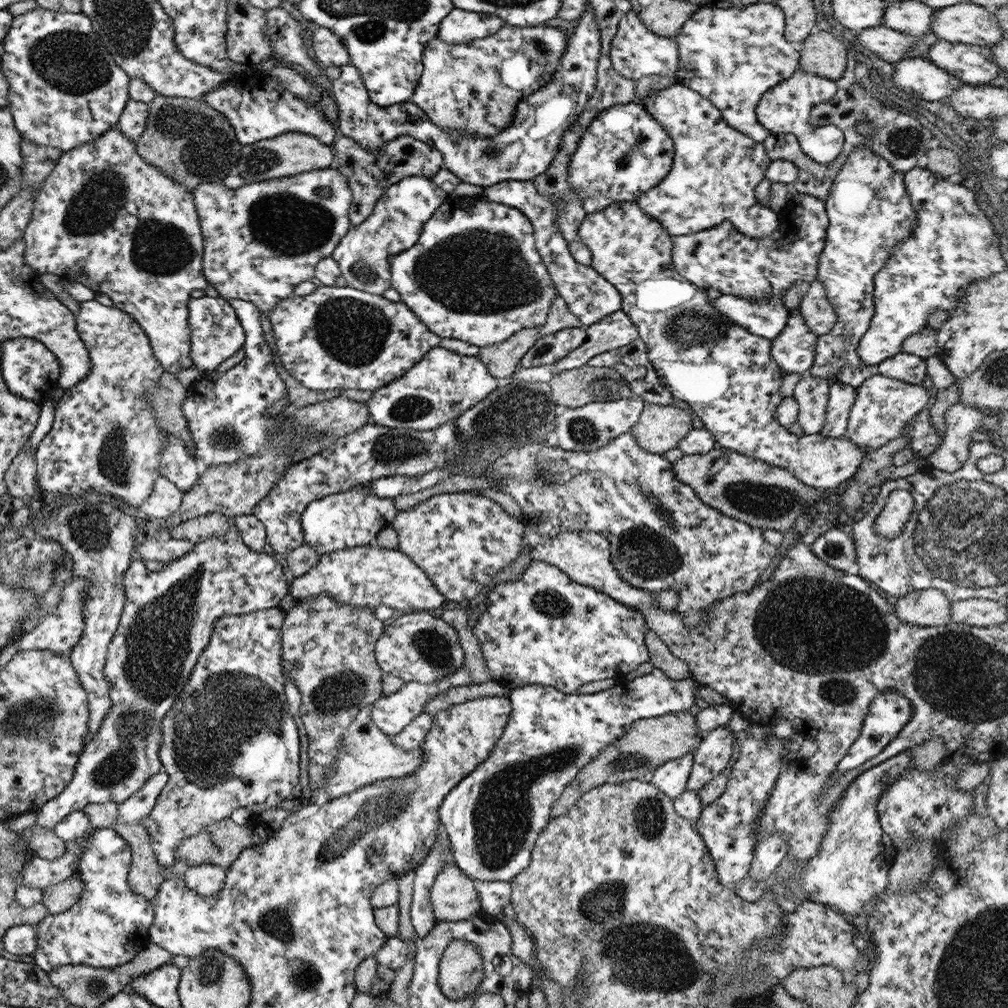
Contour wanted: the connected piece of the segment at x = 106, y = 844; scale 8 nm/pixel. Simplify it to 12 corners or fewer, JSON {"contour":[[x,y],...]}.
{"contour":[[93,830],[72,909],[36,925],[43,971],[122,966],[150,942],[130,844]]}

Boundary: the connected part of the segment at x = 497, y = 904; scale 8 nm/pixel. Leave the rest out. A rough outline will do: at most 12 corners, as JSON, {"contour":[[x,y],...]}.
{"contour":[[472,880],[482,912],[495,918],[510,912],[510,881]]}

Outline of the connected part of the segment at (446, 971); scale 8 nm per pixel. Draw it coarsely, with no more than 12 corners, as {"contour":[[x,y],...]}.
{"contour":[[450,942],[438,985],[451,999],[471,1000],[484,978],[476,944]]}

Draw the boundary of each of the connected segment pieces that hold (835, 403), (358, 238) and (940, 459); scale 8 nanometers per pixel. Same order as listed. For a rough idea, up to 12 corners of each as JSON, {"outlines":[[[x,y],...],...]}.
{"outlines":[[[832,383],[826,425],[818,432],[843,437],[855,400],[853,386]],[[409,176],[380,195],[331,254],[347,285],[392,286],[416,244],[448,197]],[[949,406],[941,444],[926,459],[952,472],[969,458],[981,430],[976,406]]]}

